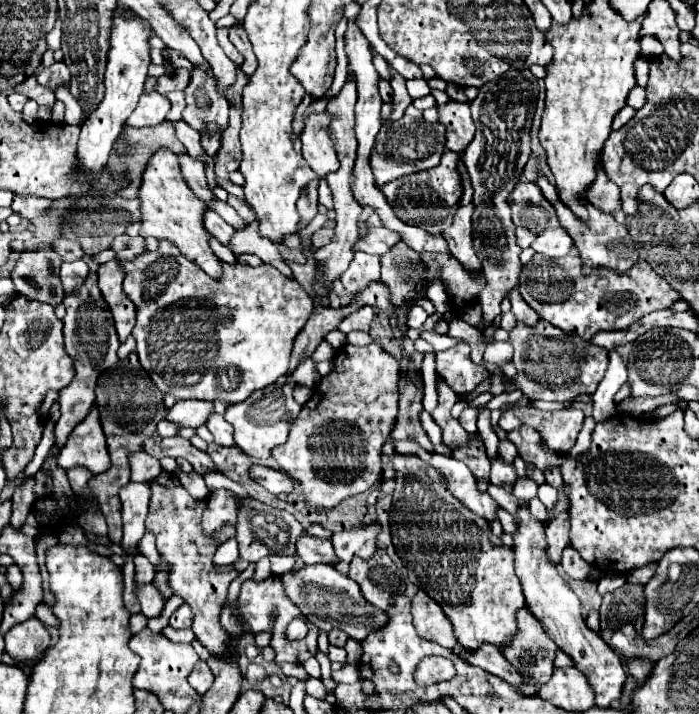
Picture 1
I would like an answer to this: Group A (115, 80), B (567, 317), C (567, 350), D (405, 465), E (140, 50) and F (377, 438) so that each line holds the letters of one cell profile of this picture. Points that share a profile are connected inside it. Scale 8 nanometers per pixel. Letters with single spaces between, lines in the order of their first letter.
A E
B
C
D
F

